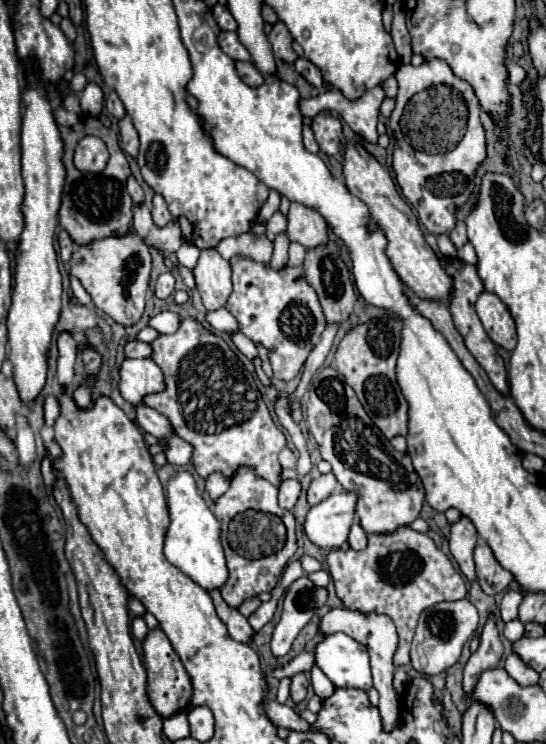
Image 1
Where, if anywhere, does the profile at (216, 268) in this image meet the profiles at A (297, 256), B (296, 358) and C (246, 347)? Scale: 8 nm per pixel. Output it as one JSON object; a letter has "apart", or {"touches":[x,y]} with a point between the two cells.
{"A":"apart","B":{"touches":[231,283]},"C":"apart"}

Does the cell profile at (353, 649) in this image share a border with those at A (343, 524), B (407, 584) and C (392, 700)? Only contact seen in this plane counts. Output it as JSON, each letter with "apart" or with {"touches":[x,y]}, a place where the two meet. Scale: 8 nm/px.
{"A":"apart","B":"apart","C":{"touches":[360,643]}}

